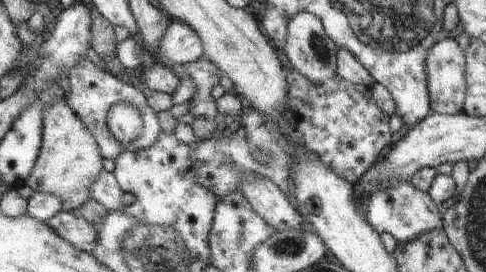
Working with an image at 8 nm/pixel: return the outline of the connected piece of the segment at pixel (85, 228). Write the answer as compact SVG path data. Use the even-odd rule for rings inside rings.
M65 210L47 221L53 231L57 231L76 249L93 253L99 238L99 229L87 219L78 217L74 212Z

